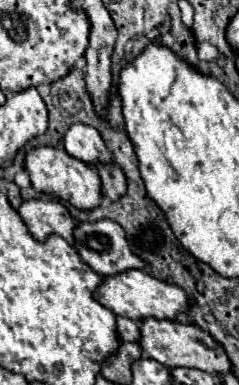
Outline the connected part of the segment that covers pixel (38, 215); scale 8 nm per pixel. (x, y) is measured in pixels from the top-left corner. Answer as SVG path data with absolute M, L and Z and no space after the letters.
M27 200L17 208L21 220L29 228L31 236L39 242L45 242L51 234L61 236L73 244L75 220L69 210L57 200Z

